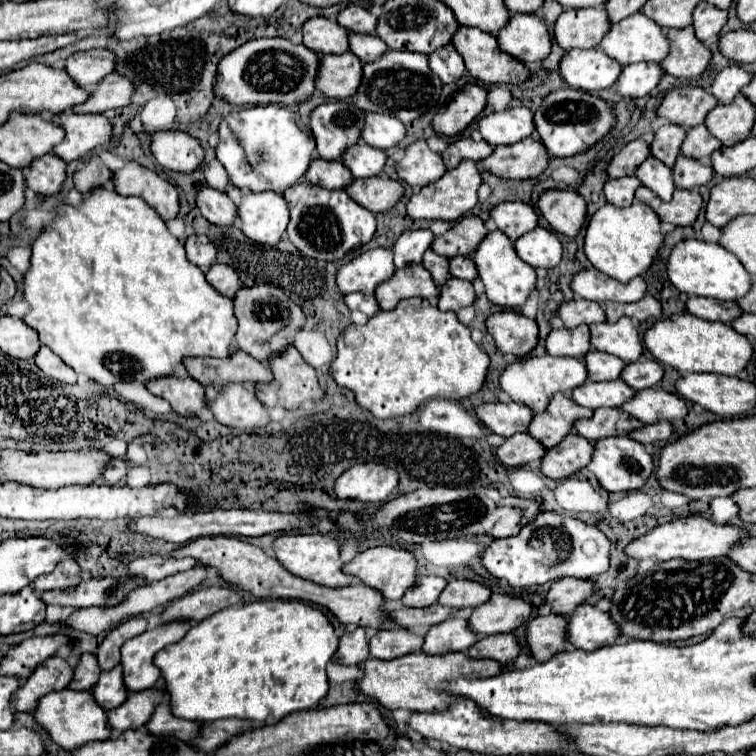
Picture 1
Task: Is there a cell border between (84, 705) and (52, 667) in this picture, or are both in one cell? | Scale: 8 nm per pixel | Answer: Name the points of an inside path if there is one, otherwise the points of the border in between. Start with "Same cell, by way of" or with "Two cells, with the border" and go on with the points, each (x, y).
Two cells, with the border (31, 713), (36, 708), (40, 697), (68, 688)

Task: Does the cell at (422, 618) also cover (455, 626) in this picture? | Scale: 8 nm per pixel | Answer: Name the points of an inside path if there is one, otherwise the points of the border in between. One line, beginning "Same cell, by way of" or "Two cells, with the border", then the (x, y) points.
Two cells, with the border (424, 637), (430, 631), (430, 627), (456, 614)

